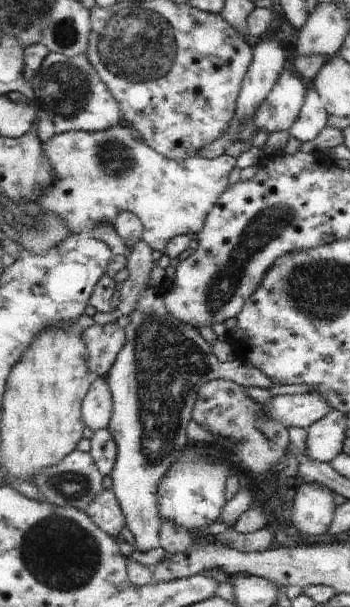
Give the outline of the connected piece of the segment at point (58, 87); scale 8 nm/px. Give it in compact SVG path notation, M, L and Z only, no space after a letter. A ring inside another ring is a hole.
M51 52L30 84L36 93L36 106L45 111L57 134L77 130L102 132L125 123L118 99L85 54L68 58Z

